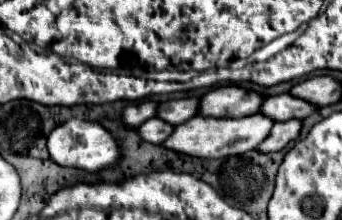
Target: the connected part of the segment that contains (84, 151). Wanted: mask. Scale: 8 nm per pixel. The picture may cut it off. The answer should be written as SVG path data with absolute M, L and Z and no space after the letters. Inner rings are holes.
M71 118L65 124L57 126L49 138L47 138L47 150L53 162L59 166L69 166L69 168L83 168L89 172L97 172L109 166L115 166L121 158L121 152L113 140L113 136L99 124L95 122L85 122L79 118Z

